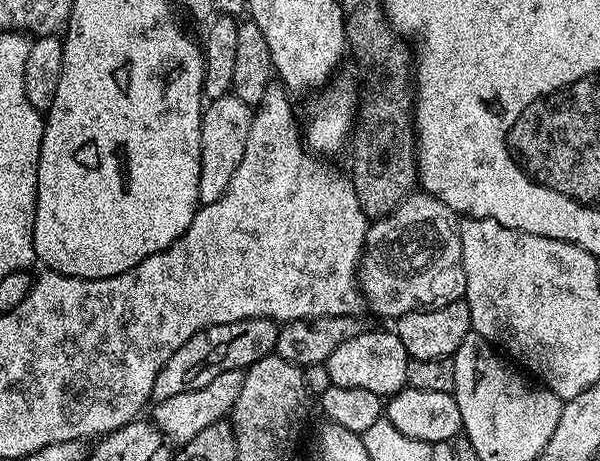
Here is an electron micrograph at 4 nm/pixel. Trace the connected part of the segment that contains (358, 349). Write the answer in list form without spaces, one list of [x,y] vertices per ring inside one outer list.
[[[369,328],[363,333],[354,335],[354,339],[346,339],[331,353],[326,363],[330,371],[333,385],[338,387],[362,387],[366,391],[374,391],[382,399],[389,399],[402,392],[408,385],[409,356],[406,347],[402,347],[402,339],[394,331],[388,333],[384,329]]]

